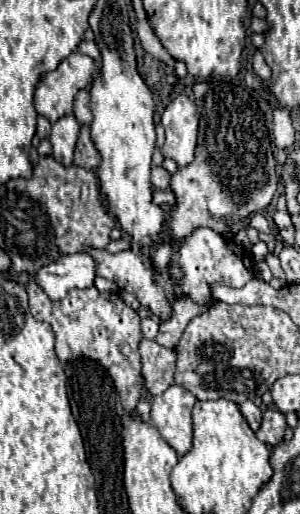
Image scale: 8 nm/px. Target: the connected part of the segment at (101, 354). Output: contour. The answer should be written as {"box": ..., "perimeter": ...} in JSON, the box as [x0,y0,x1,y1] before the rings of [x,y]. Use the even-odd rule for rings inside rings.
{"box":[27,281,145,413],"perimeter":[[[35,281],[27,285],[29,293],[29,309],[35,319],[45,321],[55,331],[55,351],[61,363],[73,361],[79,357],[91,359],[105,367],[109,377],[113,379],[115,389],[119,391],[119,401],[127,413],[131,413],[139,399],[145,395],[141,383],[141,359],[137,353],[139,341],[143,339],[139,327],[139,315],[127,307],[125,303],[117,303],[110,295],[100,293],[95,286],[87,289],[71,289],[63,301],[51,303],[51,299],[37,287]]]}

